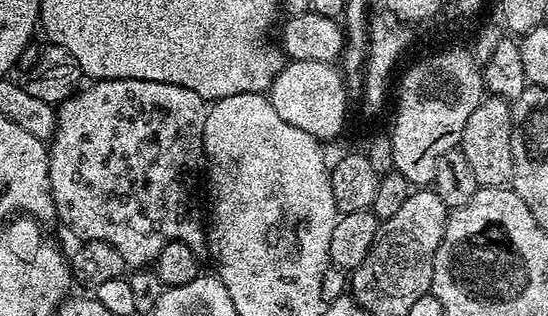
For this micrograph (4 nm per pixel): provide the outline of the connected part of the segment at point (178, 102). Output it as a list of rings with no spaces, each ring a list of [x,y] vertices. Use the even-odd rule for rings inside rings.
[[[104,78],[79,89],[71,98],[57,107],[58,123],[54,129],[54,137],[49,139],[50,151],[50,187],[57,221],[63,222],[78,240],[91,242],[100,240],[112,244],[126,261],[127,267],[146,268],[160,256],[160,252],[169,242],[183,242],[199,252],[208,246],[208,226],[204,221],[204,206],[198,203],[198,185],[204,182],[204,124],[206,123],[207,99],[196,96],[188,88],[180,88],[176,84],[160,84],[156,80],[132,80],[131,78]]]

